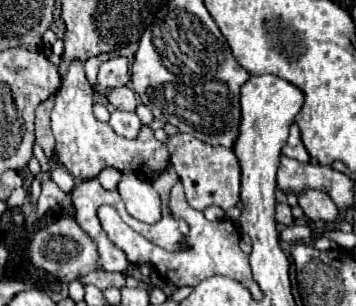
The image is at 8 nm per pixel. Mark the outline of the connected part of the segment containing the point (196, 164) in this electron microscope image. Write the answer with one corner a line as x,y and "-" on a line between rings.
186,133
172,135
166,147
170,151
170,163
174,165
184,185
186,201
190,203
190,207
204,211
210,205
218,205
226,211
240,201
240,163
232,149
206,145

